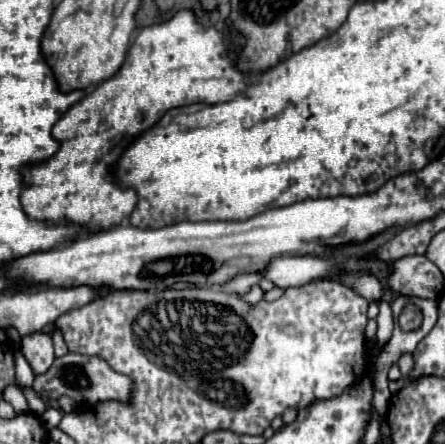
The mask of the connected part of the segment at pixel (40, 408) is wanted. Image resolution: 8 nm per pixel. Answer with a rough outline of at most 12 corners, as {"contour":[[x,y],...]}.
{"contour":[[25,388],[25,396],[31,412],[43,414],[45,402],[33,392],[33,388]]}

